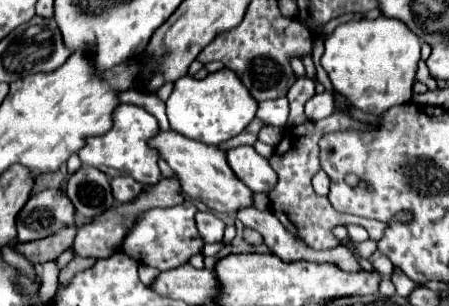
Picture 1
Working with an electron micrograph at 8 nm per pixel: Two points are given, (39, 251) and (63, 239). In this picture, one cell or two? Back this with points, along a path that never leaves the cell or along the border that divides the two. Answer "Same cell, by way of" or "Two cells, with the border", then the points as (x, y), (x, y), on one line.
Same cell, by way of (51, 247)

